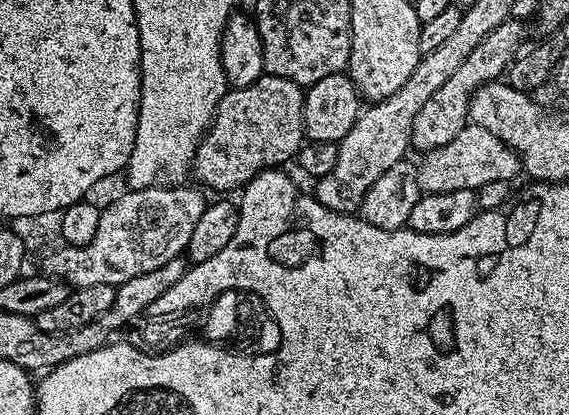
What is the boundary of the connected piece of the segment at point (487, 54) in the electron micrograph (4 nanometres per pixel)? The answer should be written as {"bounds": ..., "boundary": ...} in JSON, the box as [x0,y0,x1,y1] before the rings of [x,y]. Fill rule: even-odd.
{"bounds":[411,20,524,152],"boundary":[[[508,20],[493,28],[493,32],[489,32],[489,36],[485,36],[485,40],[481,40],[481,44],[473,48],[473,52],[469,52],[465,64],[461,64],[461,68],[457,68],[457,72],[453,72],[453,76],[449,76],[449,80],[445,80],[445,84],[441,84],[441,88],[437,88],[433,96],[429,96],[429,101],[422,106],[421,112],[417,112],[417,120],[413,120],[411,146],[414,149],[426,152],[441,148],[449,144],[449,140],[453,140],[457,132],[468,126],[467,109],[471,103],[471,94],[486,82],[494,82],[506,75],[507,67],[515,61],[524,45],[523,26],[522,21]]]}

